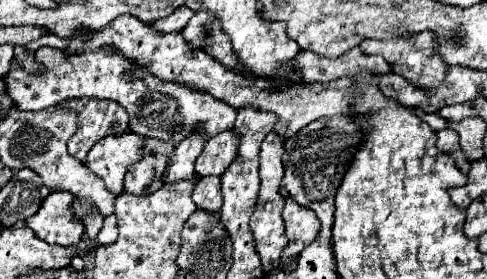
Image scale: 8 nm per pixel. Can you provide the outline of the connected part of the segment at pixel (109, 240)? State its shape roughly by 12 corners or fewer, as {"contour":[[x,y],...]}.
{"contour":[[105,216],[105,226],[99,232],[99,244],[117,240],[117,218]]}

